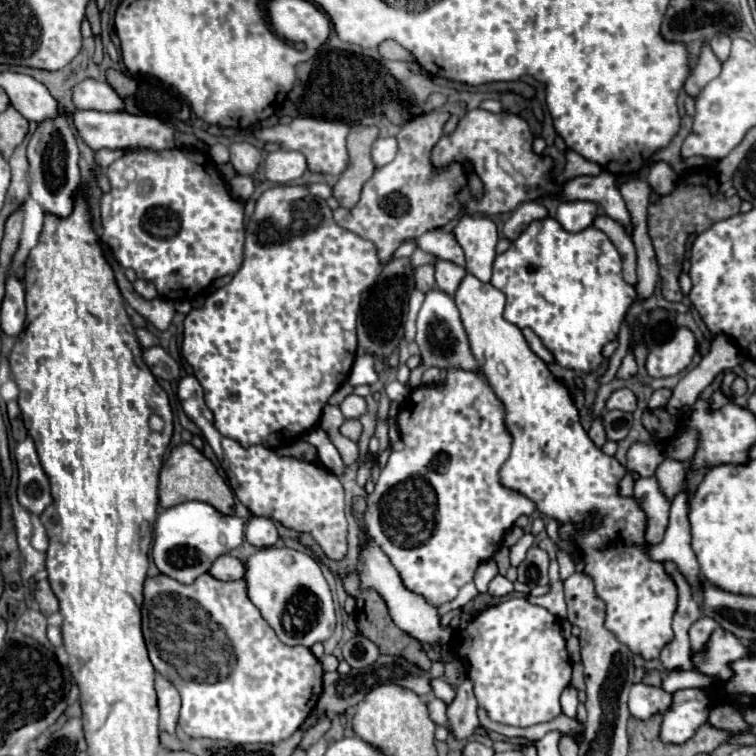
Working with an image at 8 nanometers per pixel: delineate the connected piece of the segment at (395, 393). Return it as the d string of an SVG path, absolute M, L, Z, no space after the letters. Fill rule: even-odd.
M393 380L393 382L389 382L387 386L385 386L385 392L387 392L387 396L391 398L391 400L395 400L395 402L403 402L405 400L405 396L409 394L407 392L407 388L401 384L401 382L397 382L397 380Z

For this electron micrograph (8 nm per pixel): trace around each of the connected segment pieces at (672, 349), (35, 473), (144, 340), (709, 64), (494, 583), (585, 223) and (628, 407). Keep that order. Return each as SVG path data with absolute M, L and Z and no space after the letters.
M679 328L675 338L663 346L657 346L649 352L647 370L651 376L673 376L685 370L695 354L697 342L695 334L689 328Z
M29 436L17 444L15 460L19 468L19 486L17 486L19 504L33 514L41 514L51 504L51 492L49 480L37 458L35 444Z
M138 328L136 335L141 346L144 346L144 348L150 348L159 344L158 339L147 328Z
M705 42L705 44L701 46L697 64L693 66L689 78L685 80L685 92L695 98L697 92L699 92L709 80L713 80L713 76L717 76L717 72L721 72L721 62L719 62L717 56L713 54L711 46Z
M497 574L491 580L491 584L489 584L489 594L491 596L507 596L511 592L513 592L513 584L505 576L501 576L501 574Z
M561 202L557 208L557 220L567 232L581 232L593 224L597 206L593 202Z
M621 388L613 392L607 400L607 410L623 410L623 412L633 412L637 408L637 398L629 388Z

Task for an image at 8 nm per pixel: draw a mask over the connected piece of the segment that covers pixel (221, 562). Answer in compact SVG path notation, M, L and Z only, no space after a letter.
M223 554L211 564L209 574L217 580L241 580L245 574L245 568L243 568L241 560L233 558L229 554Z

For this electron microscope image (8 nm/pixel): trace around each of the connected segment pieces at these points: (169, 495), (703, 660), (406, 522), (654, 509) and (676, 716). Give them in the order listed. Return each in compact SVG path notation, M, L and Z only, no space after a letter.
M179 444L171 450L167 462L161 468L159 474L159 506L171 508L187 500L199 500L211 504L221 514L235 514L235 500L223 478L217 474L215 466L191 444Z
M717 628L707 644L705 654L695 654L697 660L697 670L705 672L719 682L727 682L733 678L731 662L749 656L749 648L735 638L731 632Z
M449 368L447 370L447 378L445 382L439 384L431 384L431 386L417 386L407 400L399 406L399 414L397 414L397 430L403 442L401 450L393 450L389 456L387 466L381 470L381 476L375 484L375 490L367 496L367 510L365 510L365 528L367 534L373 538L373 542L387 554L387 558L391 560L391 564L395 566L395 570L401 576L401 582L415 594L421 594L431 606L441 606L445 602L455 600L459 588L467 582L473 580L473 574L477 570L477 566L485 560L489 560L497 548L503 542L505 532L513 526L513 522L521 516L533 514L533 502L525 500L525 496L521 496L519 492L513 492L509 488L505 488L499 480L499 468L501 464L507 460L509 456L509 432L505 432L505 412L501 412L501 402L497 400L497 396L493 396L493 390L489 388L489 384L485 384L483 378L479 378L477 372L467 372L461 368Z
M655 476L649 478L639 478L635 484L635 500L643 506L649 524L647 524L647 542L649 544L659 544L661 536L665 534L667 528L667 518L669 518L669 500L661 492Z
M679 690L673 696L671 708L665 712L659 738L665 744L685 744L695 730L707 720L711 710L709 690Z

